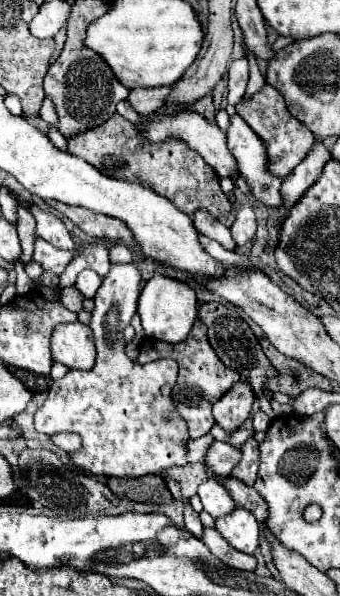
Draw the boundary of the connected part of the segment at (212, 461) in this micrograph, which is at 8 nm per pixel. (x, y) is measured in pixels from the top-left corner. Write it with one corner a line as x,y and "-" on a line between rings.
213,442
203,464
209,472
217,474
219,480
227,478
231,474
231,470
235,468
235,464
241,460
241,450
231,446
231,444
225,444
225,442

